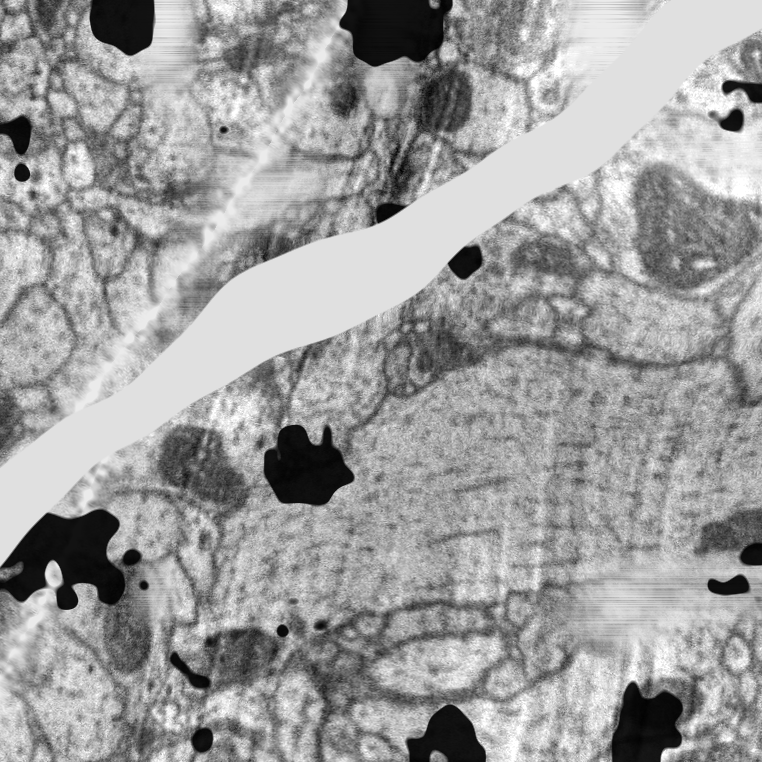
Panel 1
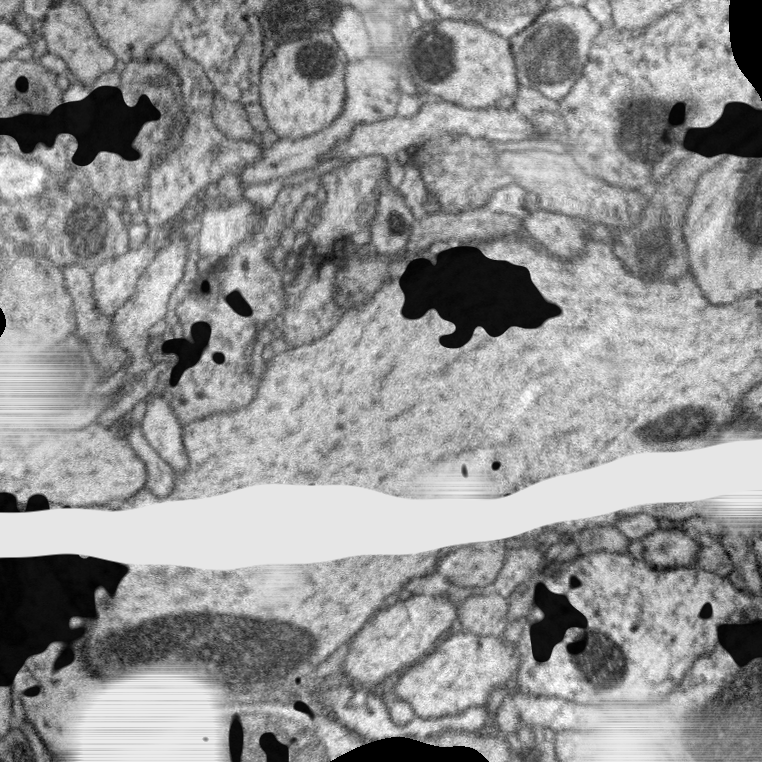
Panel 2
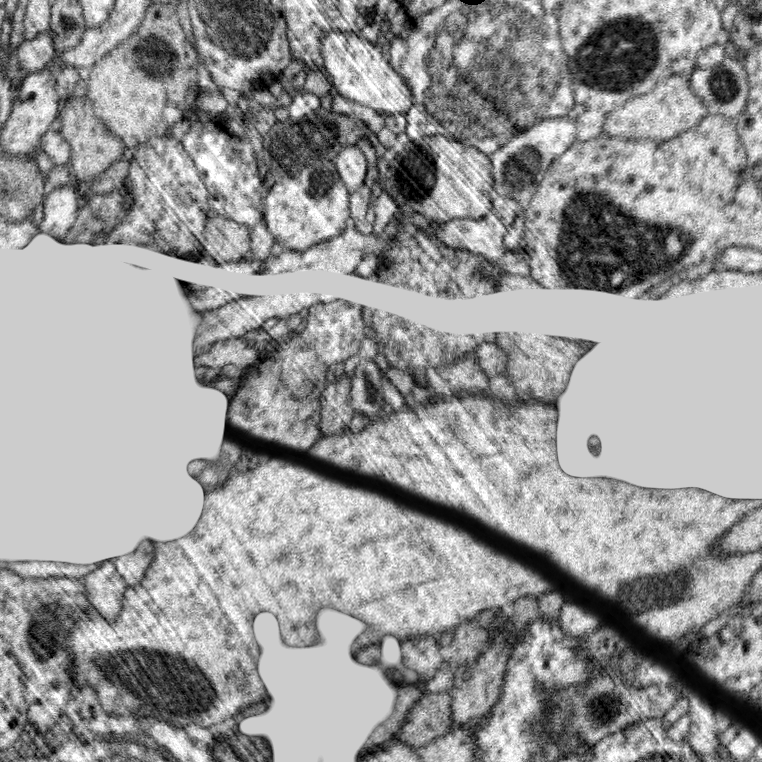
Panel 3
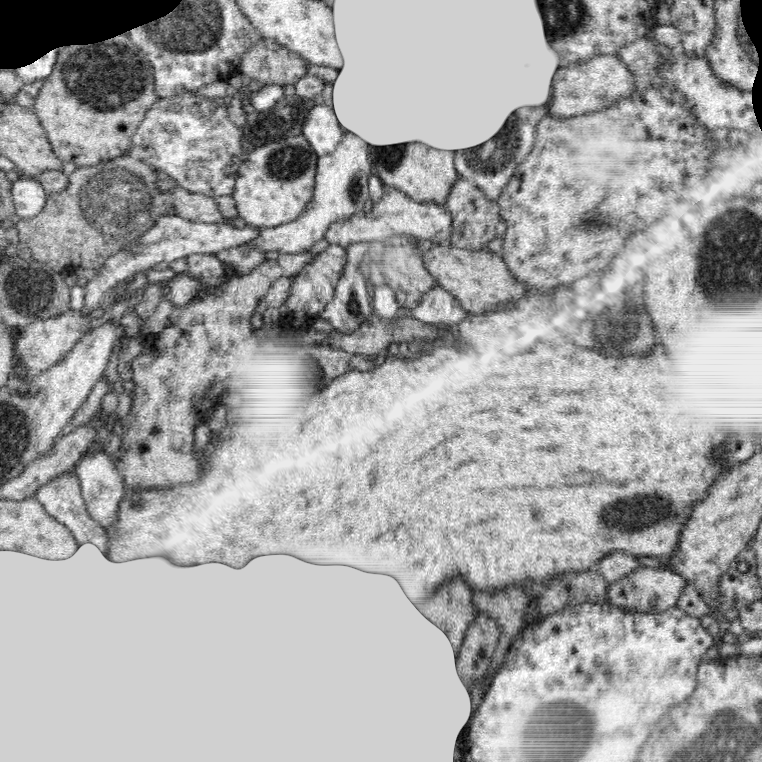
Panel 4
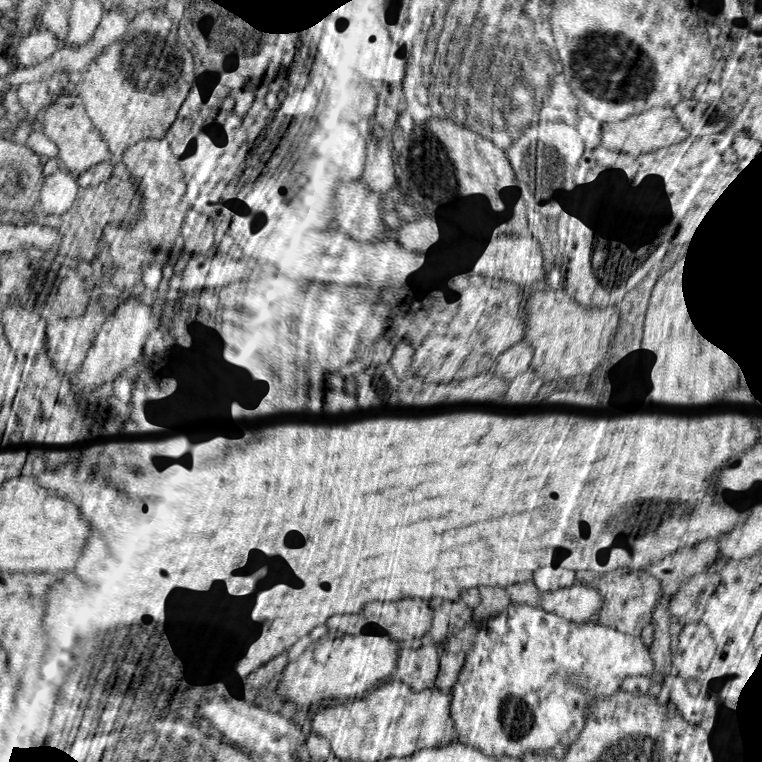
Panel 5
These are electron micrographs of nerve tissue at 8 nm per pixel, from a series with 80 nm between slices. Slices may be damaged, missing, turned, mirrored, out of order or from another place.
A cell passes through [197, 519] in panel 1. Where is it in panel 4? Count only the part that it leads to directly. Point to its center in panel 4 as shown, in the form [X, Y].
[102, 490]

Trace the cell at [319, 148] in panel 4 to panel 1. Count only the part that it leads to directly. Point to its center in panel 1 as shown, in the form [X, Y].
[381, 88]

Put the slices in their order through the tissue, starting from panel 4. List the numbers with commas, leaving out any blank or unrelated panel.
4, 2, 5, 3, 1

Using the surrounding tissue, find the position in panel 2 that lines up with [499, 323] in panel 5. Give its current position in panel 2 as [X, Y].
[491, 167]

